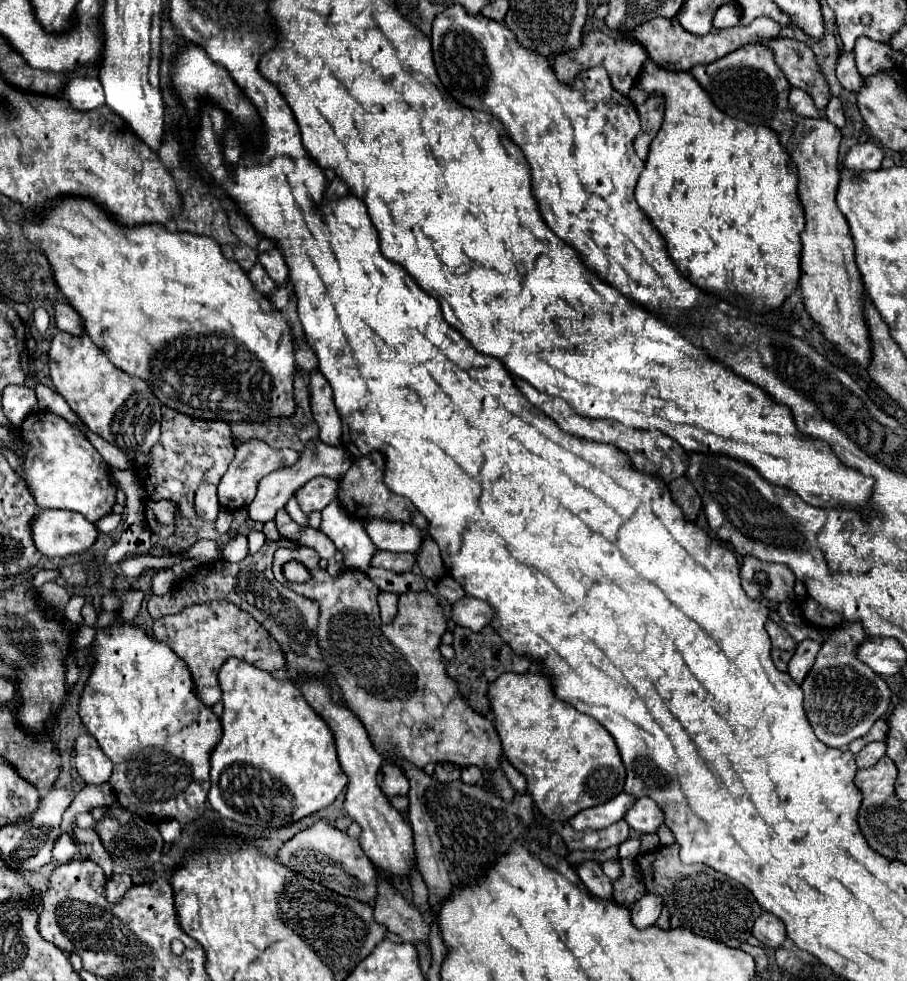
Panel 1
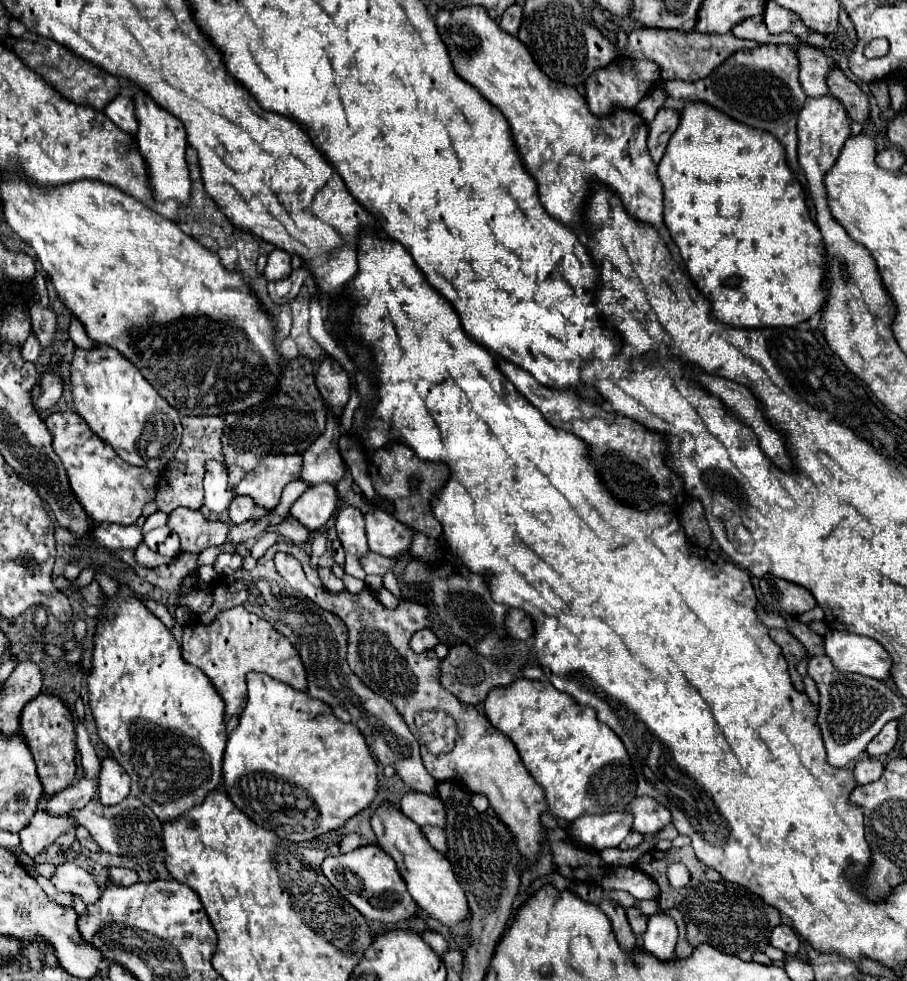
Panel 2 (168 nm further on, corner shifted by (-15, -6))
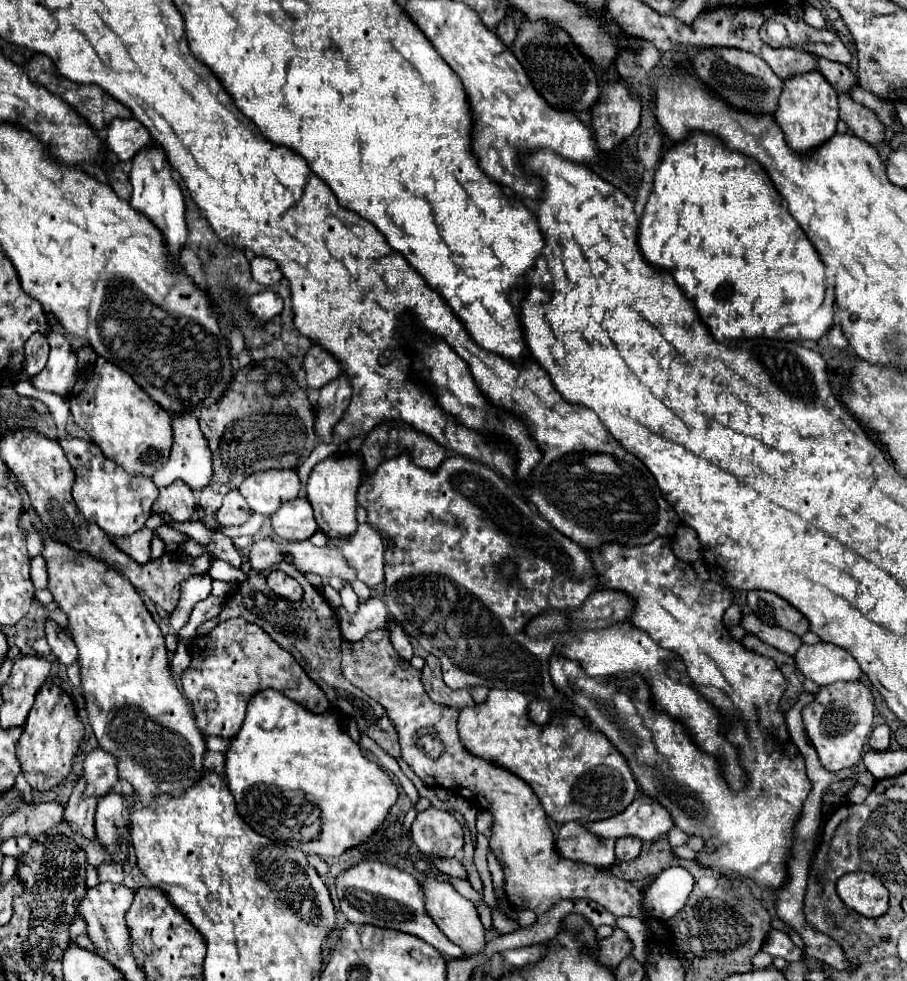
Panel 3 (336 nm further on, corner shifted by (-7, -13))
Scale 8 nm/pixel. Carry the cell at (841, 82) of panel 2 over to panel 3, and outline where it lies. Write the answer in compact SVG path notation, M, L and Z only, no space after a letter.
M840 95L840 119L860 139L872 145L878 145L884 141L884 125L868 107L856 103L850 95Z

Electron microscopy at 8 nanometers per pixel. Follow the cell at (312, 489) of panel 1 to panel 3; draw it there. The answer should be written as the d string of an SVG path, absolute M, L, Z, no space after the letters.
M306 497L284 503L284 507L270 517L270 521L274 535L286 541L304 541L318 531L318 523Z

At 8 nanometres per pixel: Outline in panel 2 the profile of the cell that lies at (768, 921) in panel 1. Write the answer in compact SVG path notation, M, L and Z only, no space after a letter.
M780 924L780 926L776 926L772 930L770 944L774 948L780 948L782 952L786 952L788 956L794 956L798 952L798 948L800 948L800 938L798 938L798 934L790 926Z

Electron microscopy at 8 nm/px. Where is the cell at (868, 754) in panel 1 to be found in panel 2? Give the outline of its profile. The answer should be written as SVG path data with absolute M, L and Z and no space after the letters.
M860 760L856 762L854 766L854 776L858 780L858 784L868 784L868 782L874 782L882 776L884 772L884 766L880 760Z

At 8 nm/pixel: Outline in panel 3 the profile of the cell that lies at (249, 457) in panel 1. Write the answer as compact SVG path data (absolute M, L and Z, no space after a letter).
M270 469L246 477L240 485L240 493L254 513L272 515L284 501L300 495L300 479L296 471Z

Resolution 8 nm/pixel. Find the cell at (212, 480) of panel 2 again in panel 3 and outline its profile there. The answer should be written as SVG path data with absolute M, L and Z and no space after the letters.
M184 411L182 415L172 415L172 431L174 431L174 443L172 443L170 457L166 465L154 473L152 481L158 487L164 487L166 483L182 479L188 487L192 487L192 491L202 491L202 487L206 487L208 481L212 479L214 471L212 471L212 457L210 457L208 441L204 439L204 433L198 427L198 417L192 411Z

